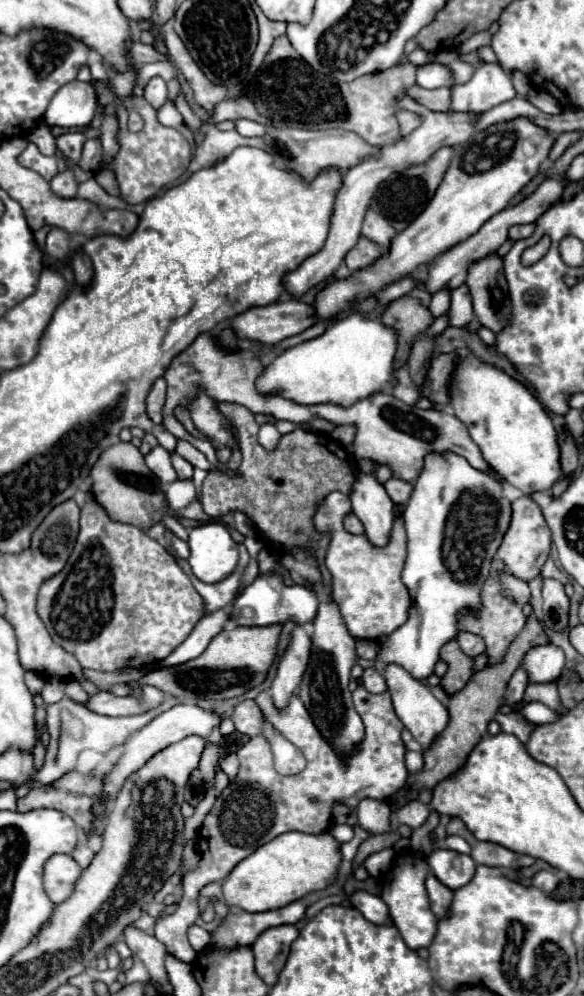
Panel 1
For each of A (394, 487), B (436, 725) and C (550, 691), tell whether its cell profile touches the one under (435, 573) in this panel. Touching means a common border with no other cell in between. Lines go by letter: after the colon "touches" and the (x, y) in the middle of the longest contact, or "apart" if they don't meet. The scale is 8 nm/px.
A: touches (411, 493)
B: touches (404, 669)
C: apart

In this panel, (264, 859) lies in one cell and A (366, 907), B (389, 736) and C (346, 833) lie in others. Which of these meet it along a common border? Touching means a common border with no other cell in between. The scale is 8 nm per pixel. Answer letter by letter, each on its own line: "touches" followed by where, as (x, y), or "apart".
A: apart
B: touches (270, 841)
C: touches (334, 837)

